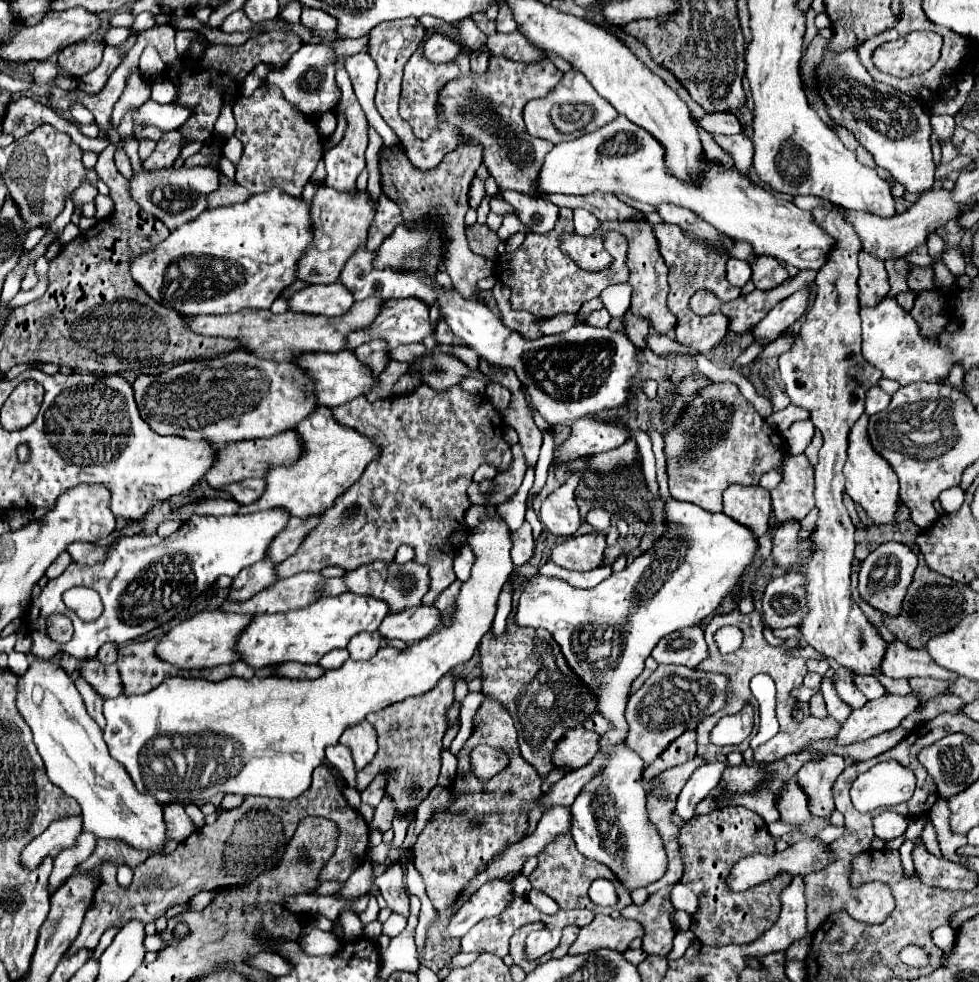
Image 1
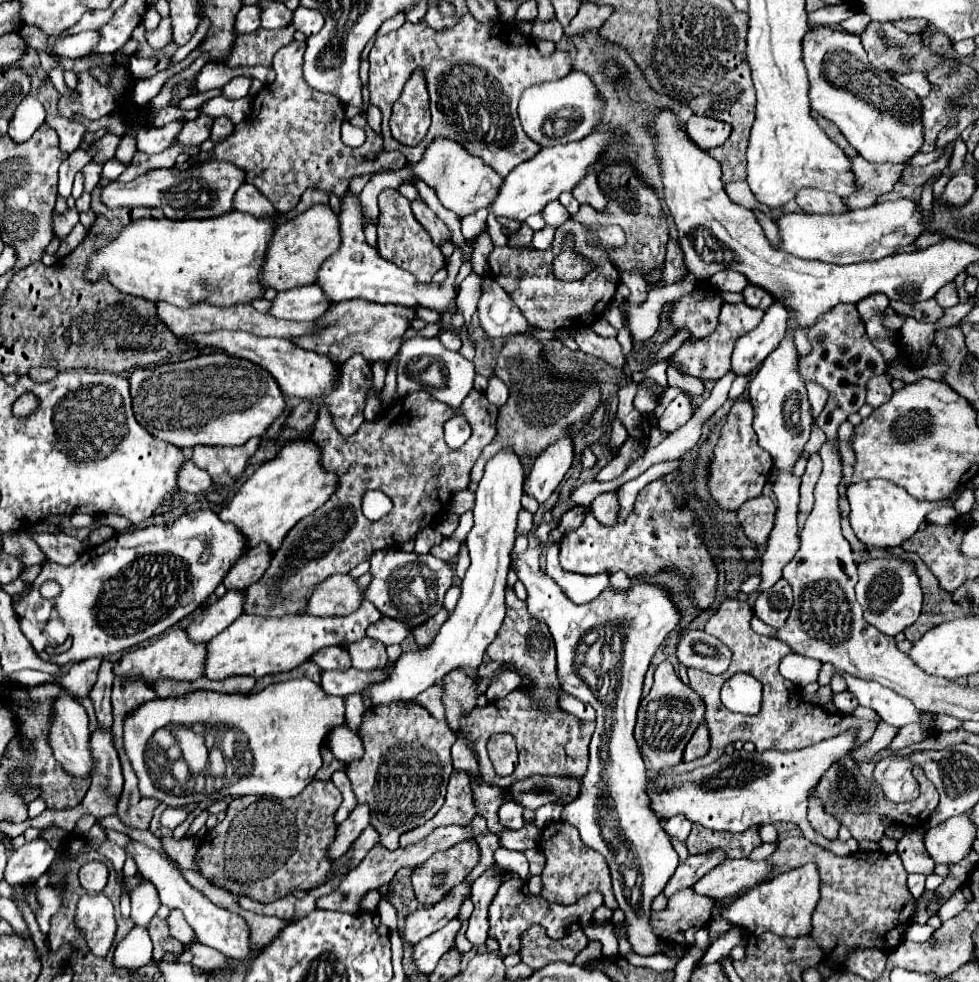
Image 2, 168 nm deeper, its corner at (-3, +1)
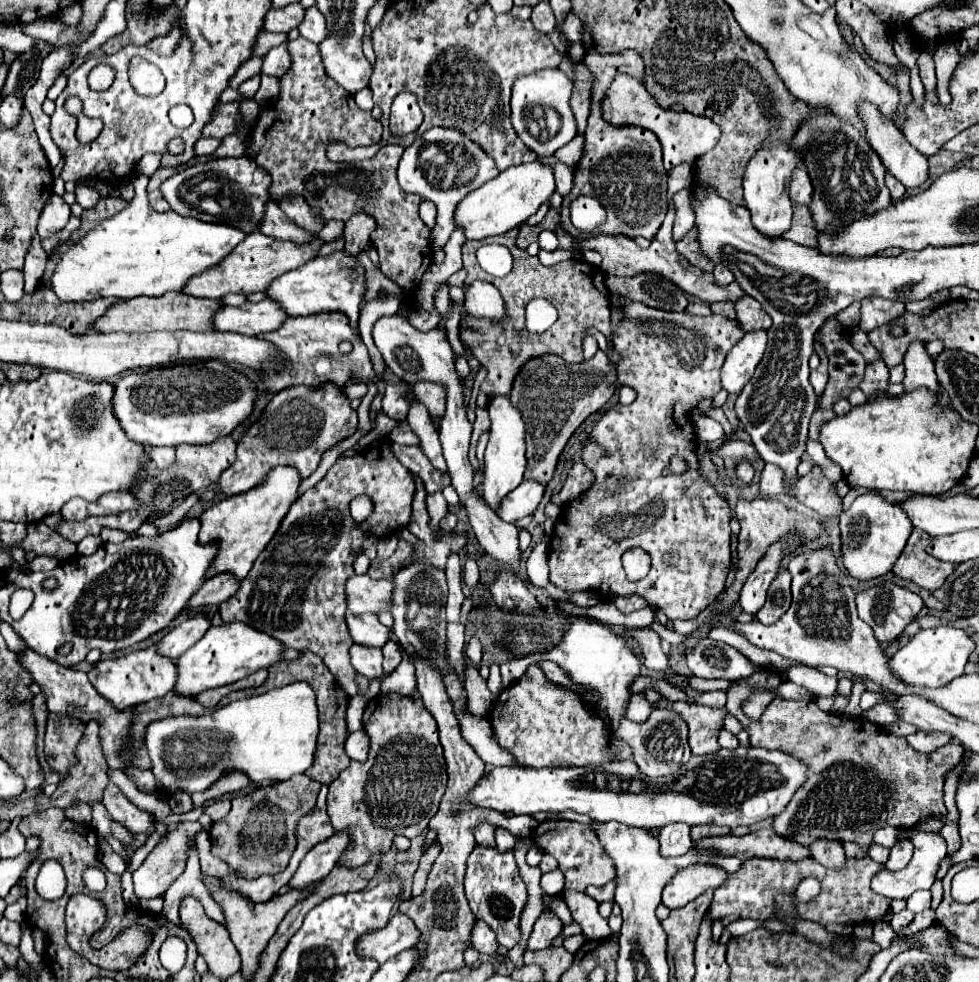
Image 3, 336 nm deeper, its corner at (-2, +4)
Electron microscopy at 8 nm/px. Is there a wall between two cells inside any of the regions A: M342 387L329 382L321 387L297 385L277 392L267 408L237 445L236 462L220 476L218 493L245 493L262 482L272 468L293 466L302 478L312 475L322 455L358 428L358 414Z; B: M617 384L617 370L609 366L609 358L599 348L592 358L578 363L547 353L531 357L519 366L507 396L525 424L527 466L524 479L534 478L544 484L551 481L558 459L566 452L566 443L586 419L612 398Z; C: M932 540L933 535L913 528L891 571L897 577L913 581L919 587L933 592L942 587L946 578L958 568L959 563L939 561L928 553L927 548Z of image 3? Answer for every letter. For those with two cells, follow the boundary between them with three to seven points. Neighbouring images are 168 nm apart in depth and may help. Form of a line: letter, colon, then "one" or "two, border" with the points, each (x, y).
A: one
B: one
C: one

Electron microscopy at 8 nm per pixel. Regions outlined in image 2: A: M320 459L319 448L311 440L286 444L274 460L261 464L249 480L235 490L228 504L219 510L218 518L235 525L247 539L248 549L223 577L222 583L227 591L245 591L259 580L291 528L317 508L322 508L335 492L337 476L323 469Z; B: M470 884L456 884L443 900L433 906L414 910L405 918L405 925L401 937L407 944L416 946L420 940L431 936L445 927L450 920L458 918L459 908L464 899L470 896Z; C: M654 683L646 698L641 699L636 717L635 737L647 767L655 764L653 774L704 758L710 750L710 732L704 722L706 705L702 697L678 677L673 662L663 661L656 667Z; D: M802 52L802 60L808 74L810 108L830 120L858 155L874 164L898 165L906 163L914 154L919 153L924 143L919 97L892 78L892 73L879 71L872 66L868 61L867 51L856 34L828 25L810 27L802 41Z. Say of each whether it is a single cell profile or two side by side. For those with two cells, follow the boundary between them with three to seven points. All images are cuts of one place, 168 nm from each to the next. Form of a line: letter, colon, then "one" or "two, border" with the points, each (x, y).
A: two, border (248, 549), (264, 542), (272, 553)
B: one
C: two, border (703, 721), (694, 729), (692, 736), (683, 749), (682, 762)
D: one

